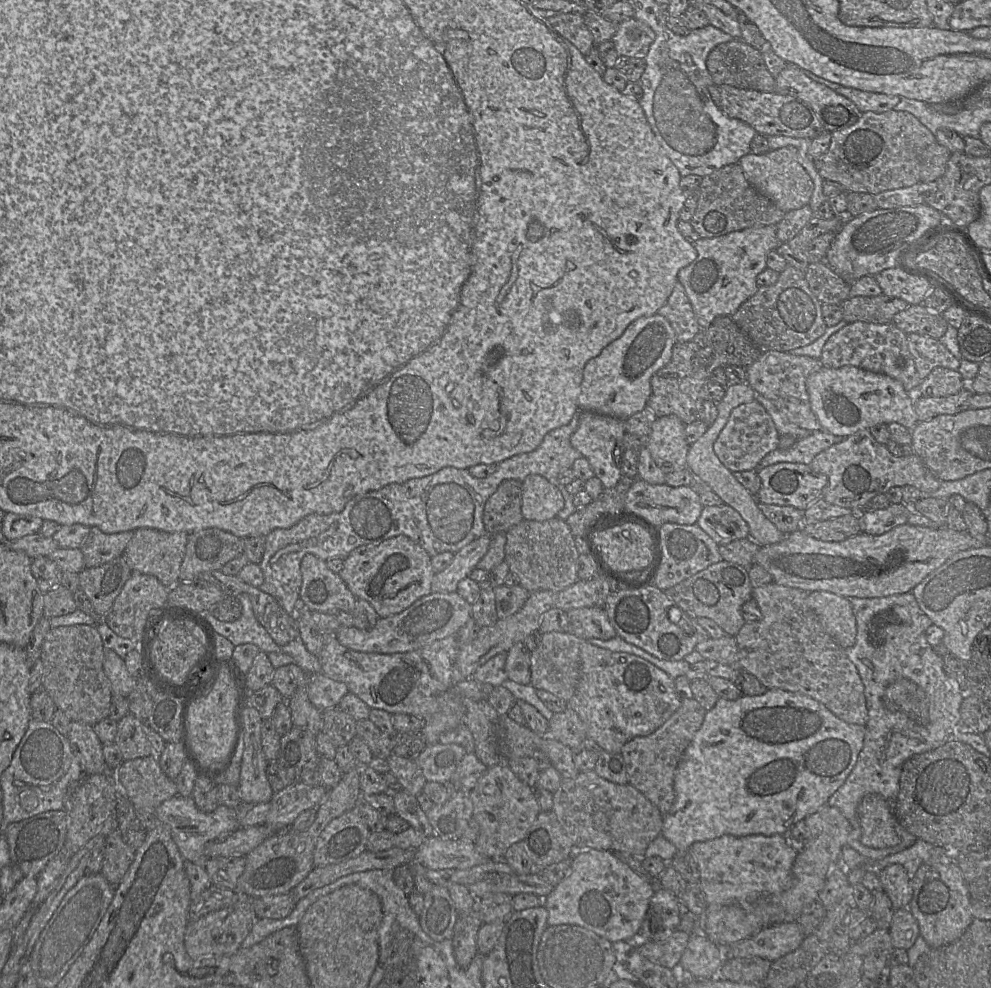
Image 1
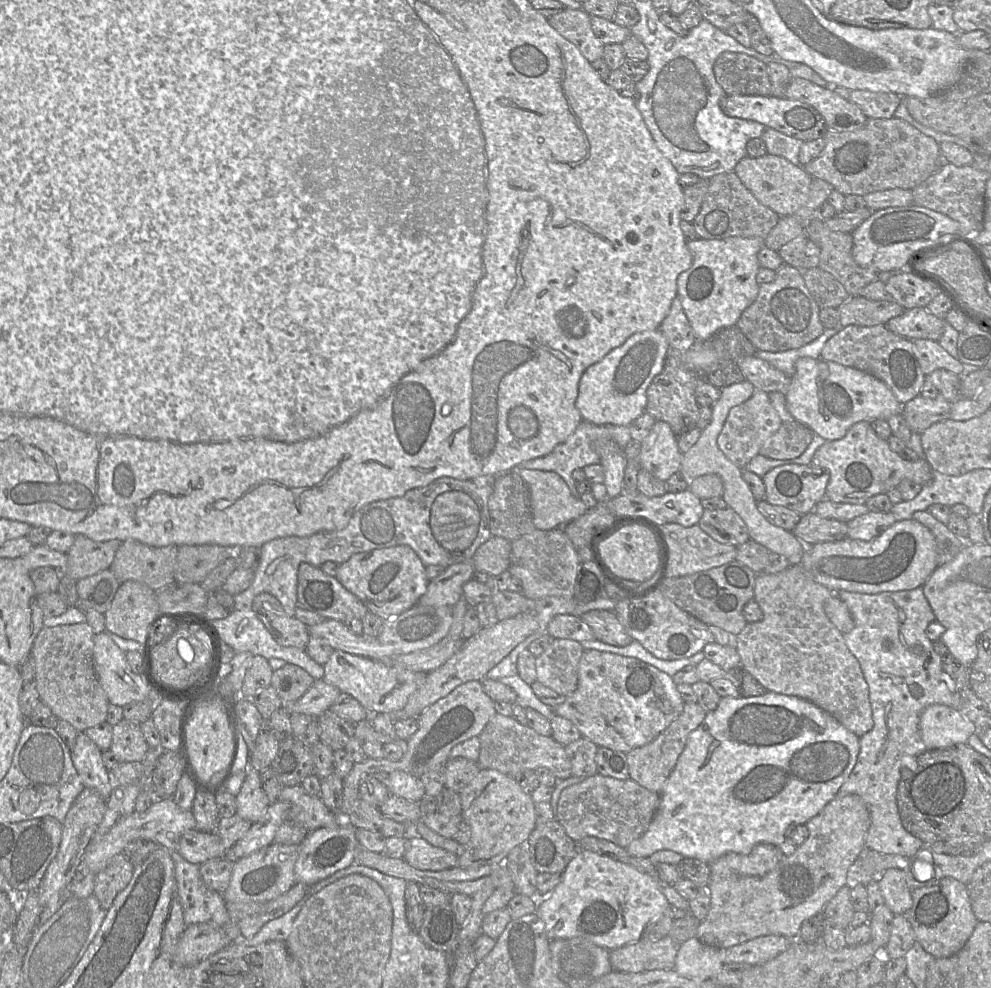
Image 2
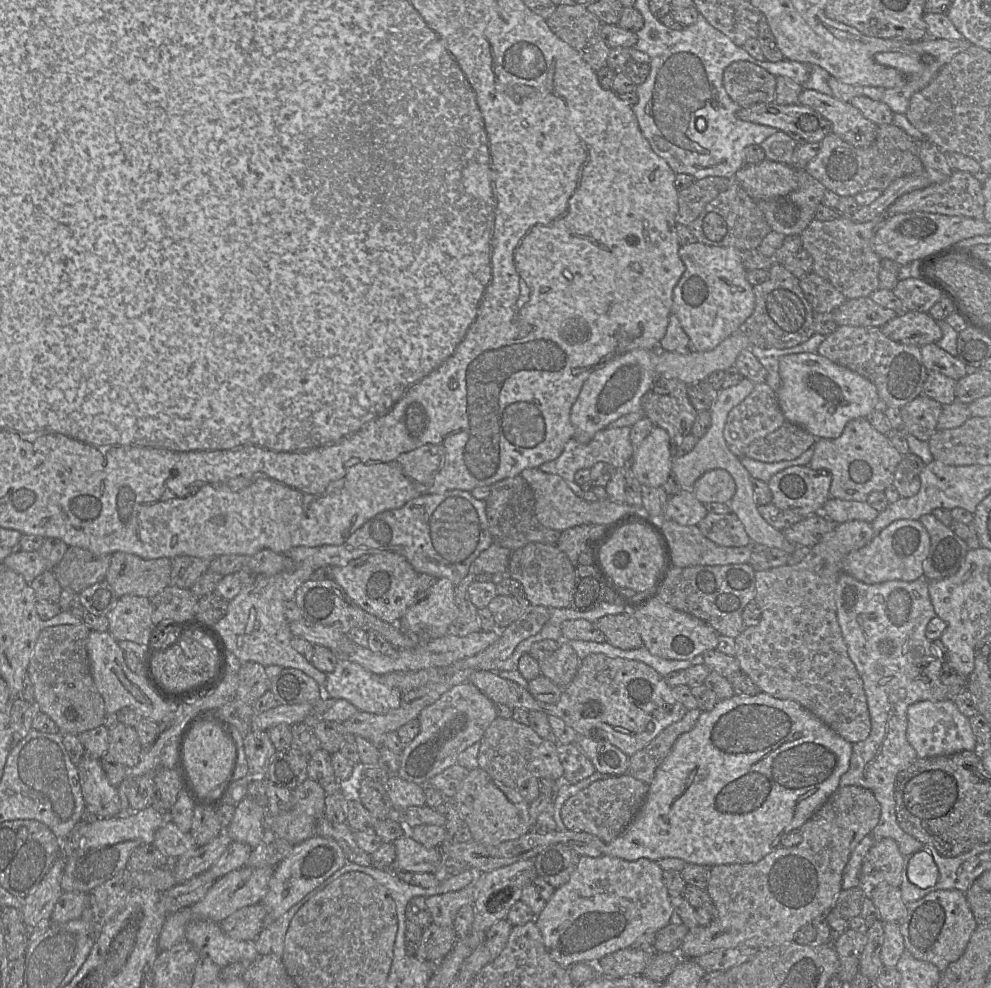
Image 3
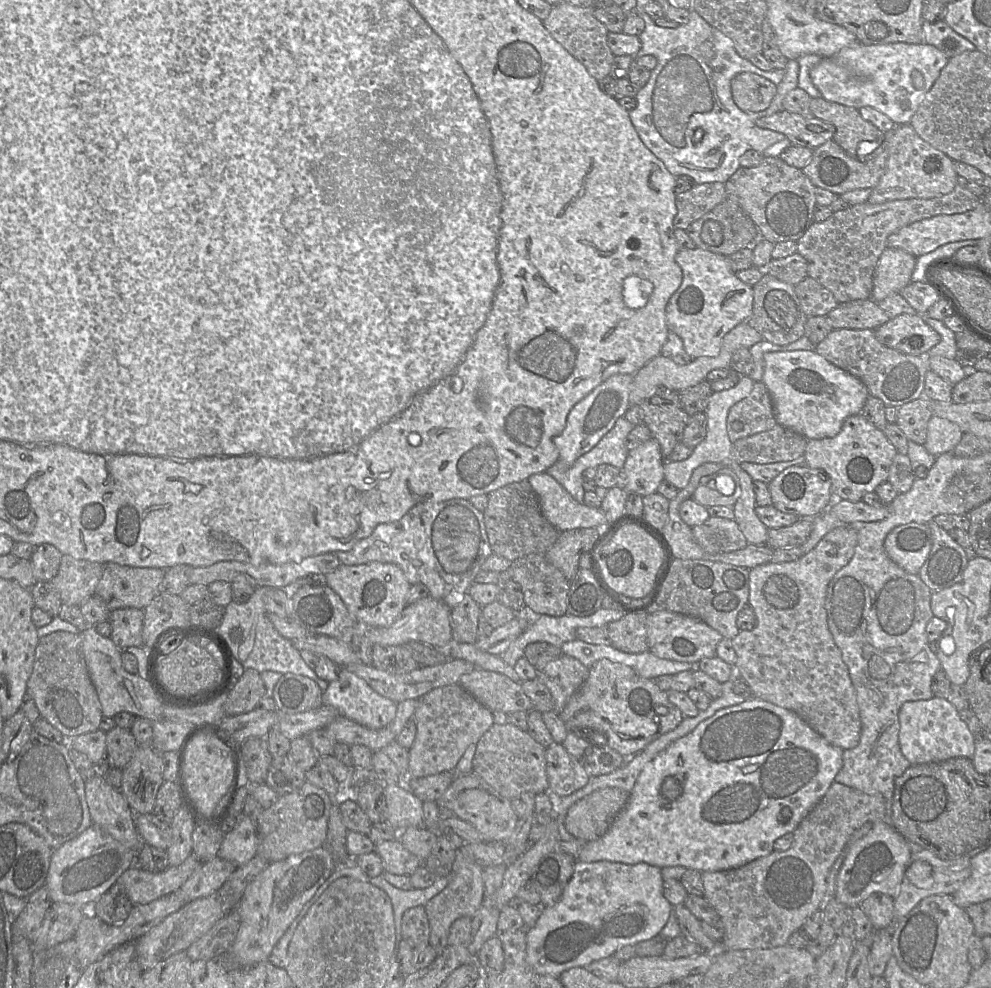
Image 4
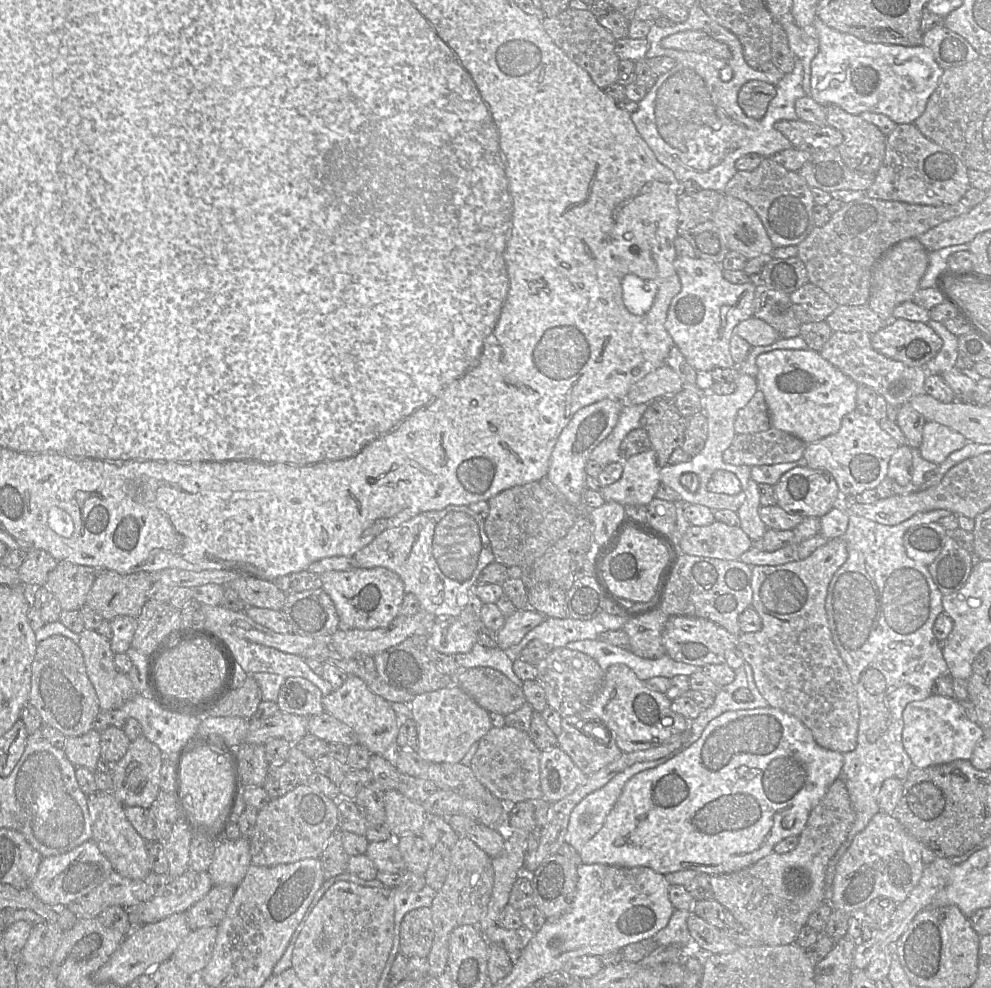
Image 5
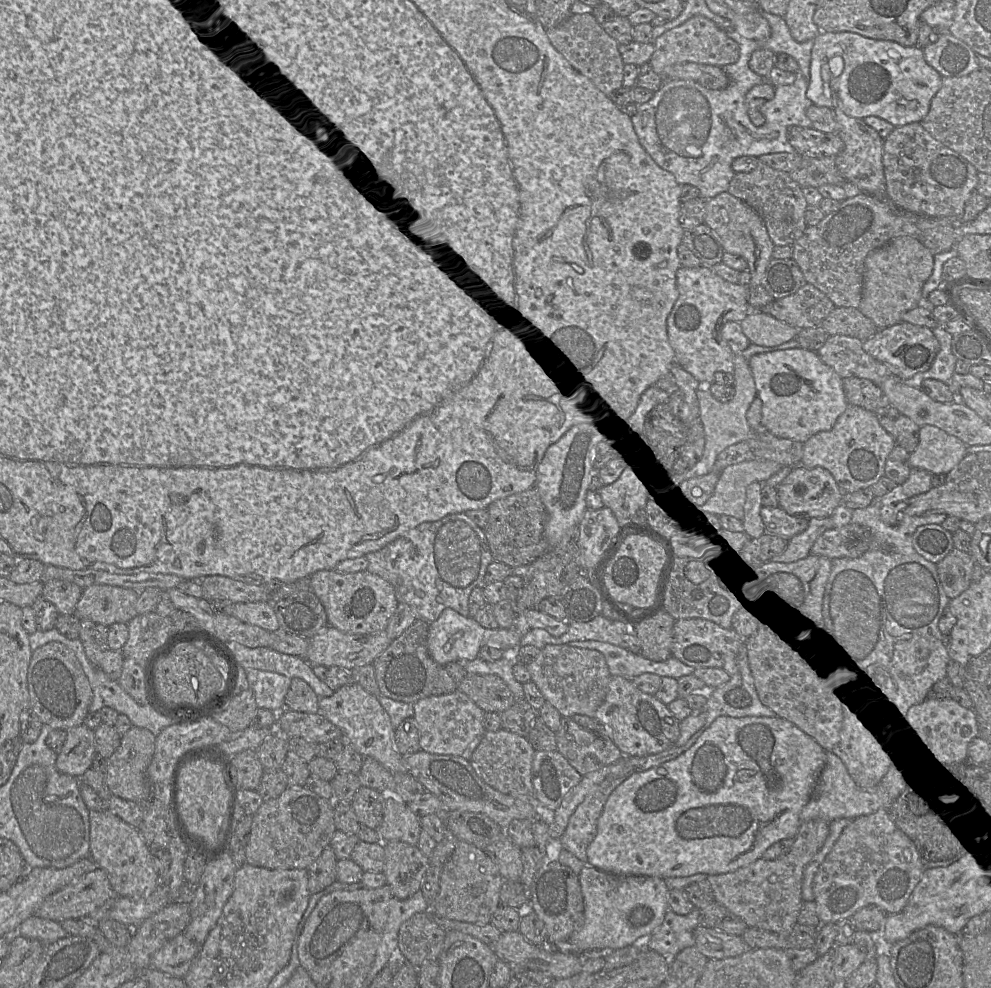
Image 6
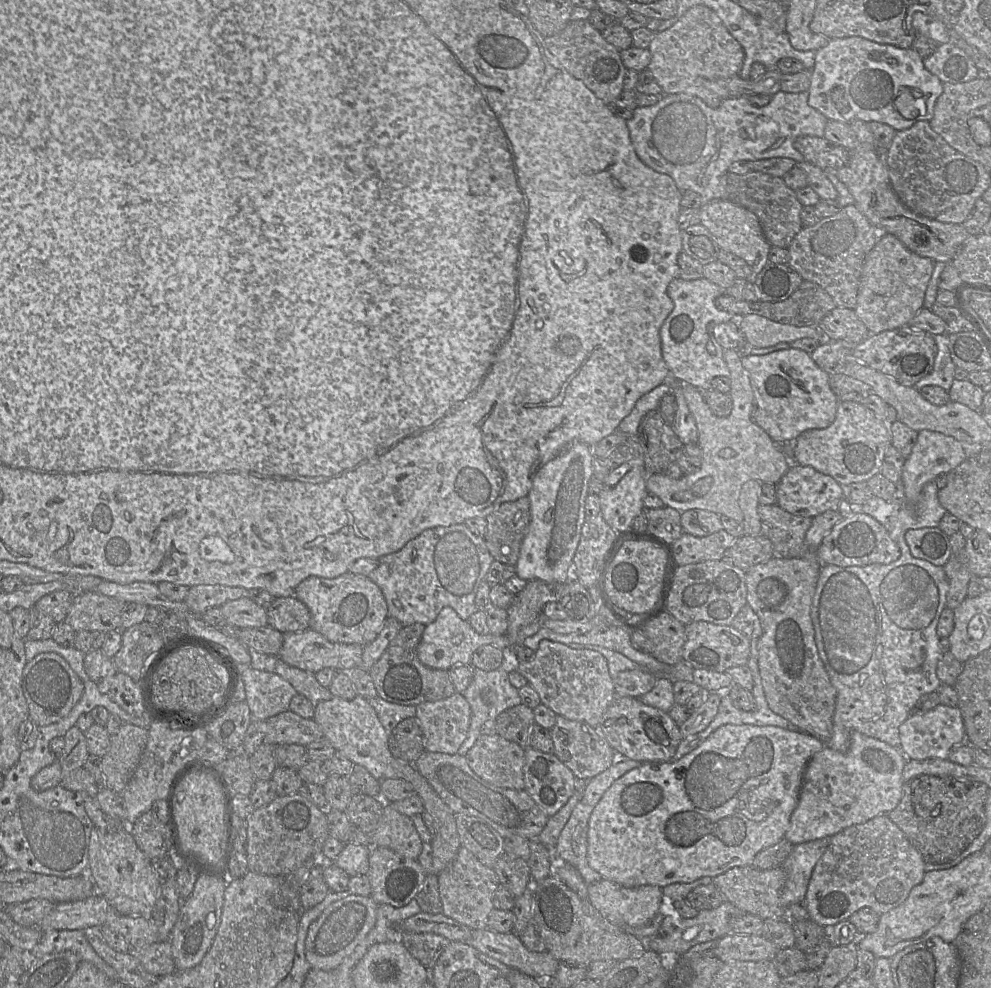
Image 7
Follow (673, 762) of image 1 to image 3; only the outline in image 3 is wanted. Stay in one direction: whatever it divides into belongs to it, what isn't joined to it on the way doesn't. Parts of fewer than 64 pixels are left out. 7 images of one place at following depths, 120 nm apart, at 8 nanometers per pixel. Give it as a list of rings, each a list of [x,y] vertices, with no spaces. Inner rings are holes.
[[[698,708],[687,711],[680,721],[665,728],[646,747],[631,755],[628,774],[649,785],[657,768],[670,753],[676,740],[694,727],[701,712]]]

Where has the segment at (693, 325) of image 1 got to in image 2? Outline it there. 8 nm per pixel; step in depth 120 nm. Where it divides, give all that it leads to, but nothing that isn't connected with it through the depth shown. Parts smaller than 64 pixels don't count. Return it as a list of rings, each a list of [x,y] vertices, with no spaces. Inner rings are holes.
[[[677,295],[668,315],[658,328],[666,337],[672,352],[684,352],[692,348],[697,339]]]

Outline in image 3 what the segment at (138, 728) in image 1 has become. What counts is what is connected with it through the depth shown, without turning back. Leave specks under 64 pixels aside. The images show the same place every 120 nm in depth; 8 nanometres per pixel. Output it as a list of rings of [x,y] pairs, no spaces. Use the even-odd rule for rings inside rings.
[[[118,723],[109,729],[108,753],[113,756],[117,764],[128,769],[135,767],[140,760],[142,745],[135,727]]]

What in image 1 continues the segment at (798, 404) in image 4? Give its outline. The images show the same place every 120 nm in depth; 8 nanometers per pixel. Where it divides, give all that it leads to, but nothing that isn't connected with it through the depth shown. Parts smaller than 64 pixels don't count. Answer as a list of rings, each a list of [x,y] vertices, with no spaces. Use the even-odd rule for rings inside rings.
[[[823,366],[813,372],[806,382],[812,411],[816,415],[821,429],[836,436],[847,437],[862,429],[869,429],[878,424],[889,424],[896,422],[912,429],[918,422],[913,407],[913,397],[917,392],[909,393],[904,386],[896,379],[872,371],[854,366],[842,366],[830,368]]]

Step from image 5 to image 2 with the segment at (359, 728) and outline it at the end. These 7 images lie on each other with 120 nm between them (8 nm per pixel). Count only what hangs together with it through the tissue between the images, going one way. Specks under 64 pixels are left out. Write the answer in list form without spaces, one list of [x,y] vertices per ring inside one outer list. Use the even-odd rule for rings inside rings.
[[[334,650],[324,664],[323,680],[337,687],[341,693],[351,695],[361,703],[369,714],[391,714],[405,707],[409,697],[424,683],[426,676],[426,672],[414,672],[394,667],[383,660]]]

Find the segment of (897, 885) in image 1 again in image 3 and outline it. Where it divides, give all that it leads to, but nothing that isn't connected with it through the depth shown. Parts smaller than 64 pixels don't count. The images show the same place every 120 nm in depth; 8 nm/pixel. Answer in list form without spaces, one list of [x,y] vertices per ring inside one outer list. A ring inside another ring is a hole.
[[[881,883],[868,892],[879,918],[884,923],[900,923],[907,914],[907,904],[903,901],[899,887]]]

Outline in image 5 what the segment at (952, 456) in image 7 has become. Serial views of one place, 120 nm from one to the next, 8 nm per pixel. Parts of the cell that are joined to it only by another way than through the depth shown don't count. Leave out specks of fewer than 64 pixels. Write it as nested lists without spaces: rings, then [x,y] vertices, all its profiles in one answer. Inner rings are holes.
[[[926,421],[918,450],[923,459],[939,465],[966,443],[967,440],[962,434],[937,422]]]

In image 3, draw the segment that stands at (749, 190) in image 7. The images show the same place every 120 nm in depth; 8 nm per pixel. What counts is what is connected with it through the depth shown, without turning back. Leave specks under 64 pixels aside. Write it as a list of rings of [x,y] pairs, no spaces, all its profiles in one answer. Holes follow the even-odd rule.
[[[796,169],[798,187],[791,193],[771,200],[756,201],[771,229],[787,236],[800,235],[815,218],[817,207],[822,203],[826,187],[805,169]]]

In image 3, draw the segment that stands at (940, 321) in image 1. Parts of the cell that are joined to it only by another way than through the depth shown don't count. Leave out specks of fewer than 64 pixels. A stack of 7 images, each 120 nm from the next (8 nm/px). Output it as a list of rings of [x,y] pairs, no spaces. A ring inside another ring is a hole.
[[[918,311],[899,313],[880,329],[893,341],[918,347],[936,343],[943,335],[937,321],[929,313]]]

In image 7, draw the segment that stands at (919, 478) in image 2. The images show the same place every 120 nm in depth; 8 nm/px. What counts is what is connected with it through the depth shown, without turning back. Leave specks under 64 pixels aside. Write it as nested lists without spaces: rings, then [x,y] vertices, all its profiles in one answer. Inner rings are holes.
[[[853,401],[839,402],[834,422],[825,429],[803,432],[793,442],[793,460],[831,476],[841,485],[867,482],[880,473],[886,448],[891,444],[887,422],[879,419],[866,405]]]

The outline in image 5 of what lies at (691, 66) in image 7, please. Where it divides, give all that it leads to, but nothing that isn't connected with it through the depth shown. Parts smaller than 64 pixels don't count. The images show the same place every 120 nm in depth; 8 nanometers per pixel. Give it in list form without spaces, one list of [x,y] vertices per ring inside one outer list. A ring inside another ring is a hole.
[[[686,30],[669,35],[661,40],[661,45],[668,49],[705,53],[723,60],[729,60],[732,56],[725,43],[700,30]]]

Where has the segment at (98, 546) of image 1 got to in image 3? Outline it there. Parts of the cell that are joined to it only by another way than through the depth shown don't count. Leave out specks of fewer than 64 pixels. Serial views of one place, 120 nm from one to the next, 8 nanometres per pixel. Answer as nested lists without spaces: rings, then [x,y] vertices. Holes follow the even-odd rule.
[[[69,546],[61,561],[53,569],[48,570],[53,570],[62,589],[80,593],[85,588],[105,580],[110,562],[111,555],[96,555],[81,547]]]

